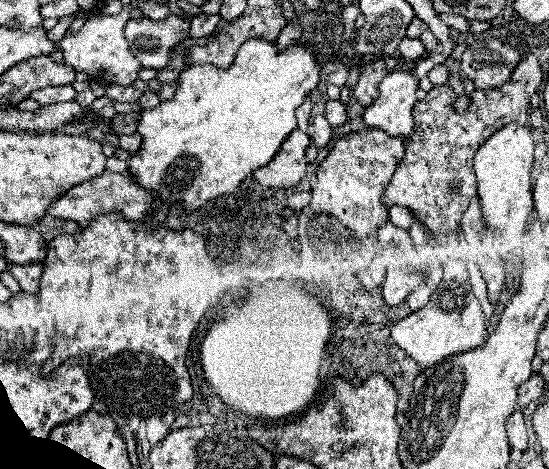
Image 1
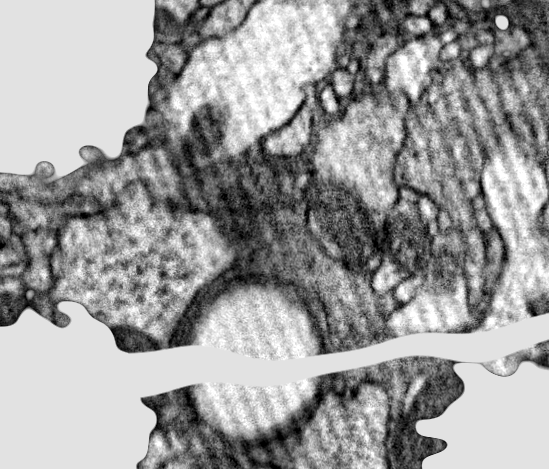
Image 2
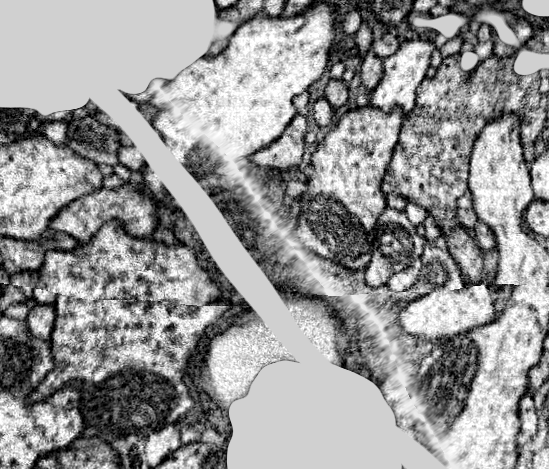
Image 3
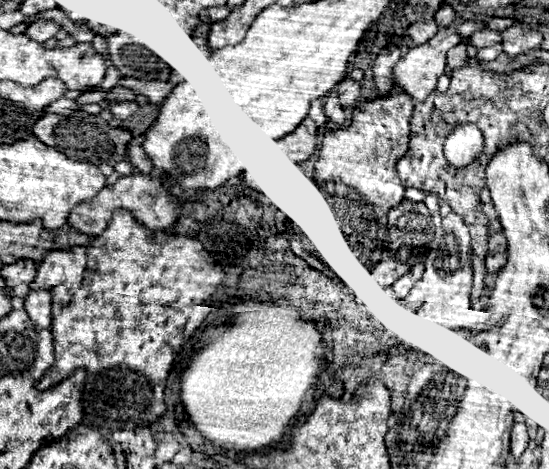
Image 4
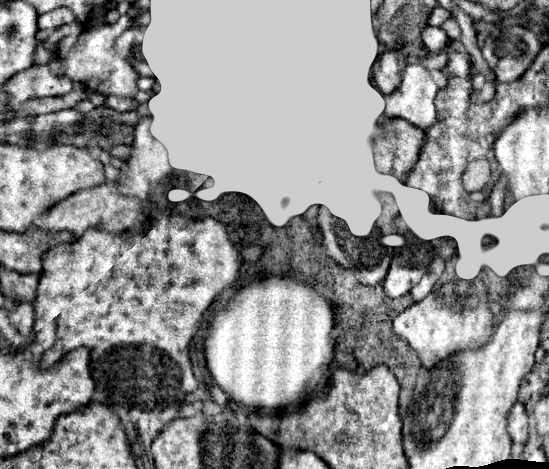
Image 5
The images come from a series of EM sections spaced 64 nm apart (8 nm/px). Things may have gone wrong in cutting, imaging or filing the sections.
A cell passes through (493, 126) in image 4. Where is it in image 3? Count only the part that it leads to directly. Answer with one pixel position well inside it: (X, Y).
(431, 165)

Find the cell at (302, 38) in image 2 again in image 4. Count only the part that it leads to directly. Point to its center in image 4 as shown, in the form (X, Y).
(248, 95)

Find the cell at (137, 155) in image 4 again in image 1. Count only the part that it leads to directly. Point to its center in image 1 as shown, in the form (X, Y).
(131, 144)

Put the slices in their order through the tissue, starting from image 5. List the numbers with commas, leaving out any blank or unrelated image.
5, 1, 3, 2, 4

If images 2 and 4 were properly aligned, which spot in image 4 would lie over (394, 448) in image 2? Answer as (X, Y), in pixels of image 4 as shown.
(395, 445)

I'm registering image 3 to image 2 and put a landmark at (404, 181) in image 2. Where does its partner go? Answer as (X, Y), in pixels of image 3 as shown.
(392, 188)

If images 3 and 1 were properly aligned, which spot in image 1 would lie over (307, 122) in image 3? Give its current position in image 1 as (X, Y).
(307, 137)

